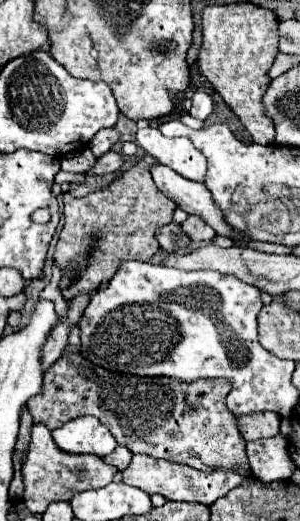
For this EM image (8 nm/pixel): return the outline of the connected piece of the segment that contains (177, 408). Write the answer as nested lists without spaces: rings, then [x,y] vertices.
[[[69,351],[49,371],[45,371],[43,389],[39,395],[27,401],[27,409],[33,415],[33,423],[43,423],[51,431],[65,425],[71,419],[91,415],[97,417],[111,431],[111,435],[117,439],[119,445],[125,445],[133,453],[169,459],[173,463],[189,465],[205,473],[227,469],[249,473],[251,467],[245,453],[245,439],[239,435],[235,415],[225,407],[225,397],[229,391],[231,381],[227,379],[199,379],[193,383],[185,383],[173,377],[137,377],[113,373],[83,359],[77,351]]]

